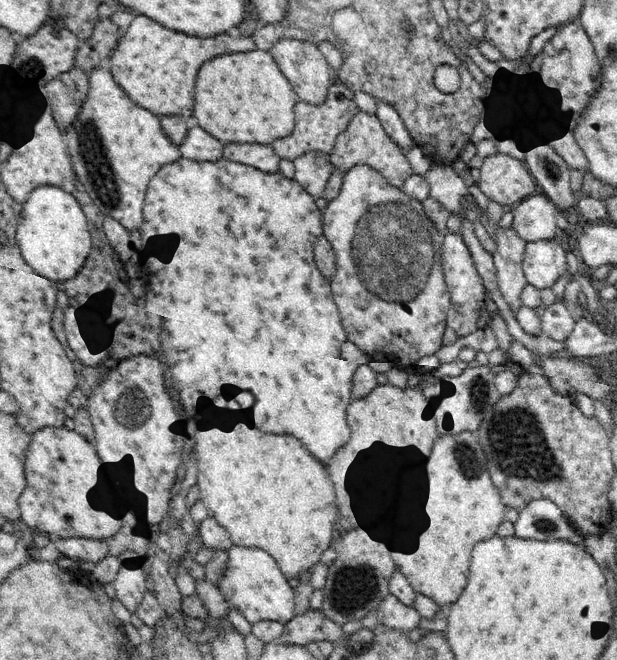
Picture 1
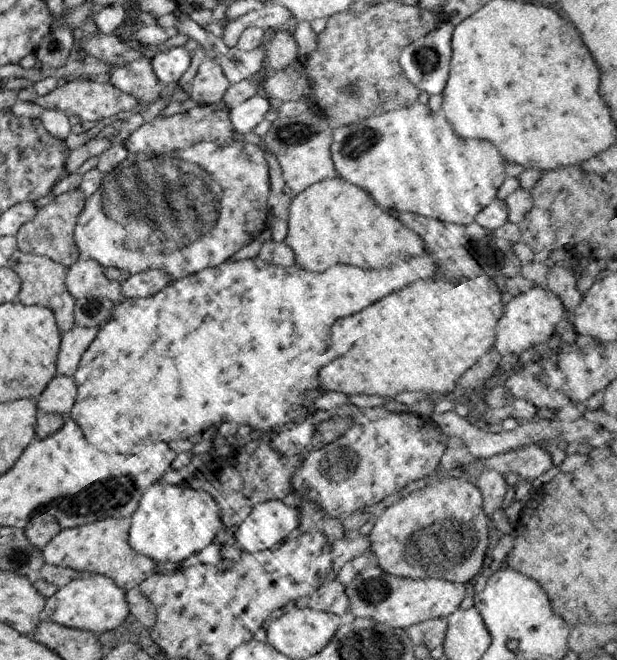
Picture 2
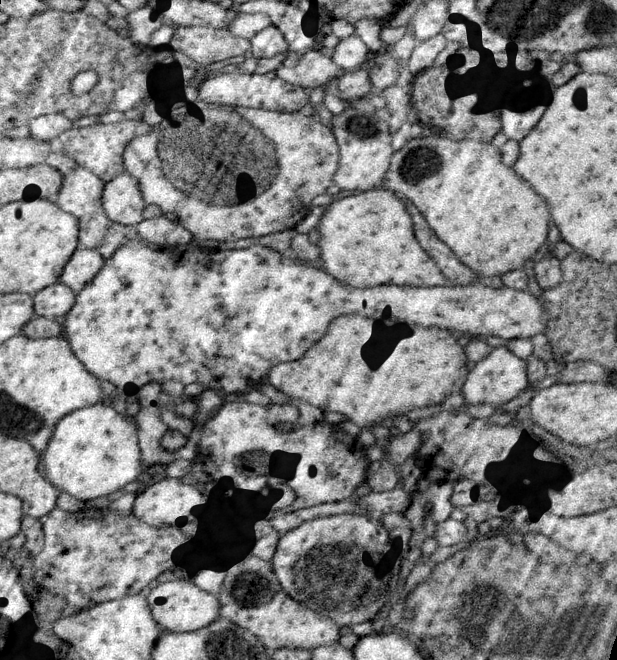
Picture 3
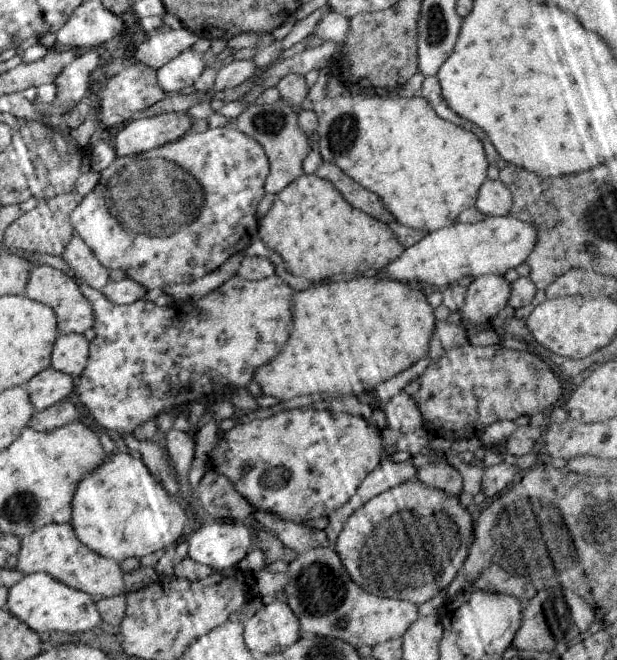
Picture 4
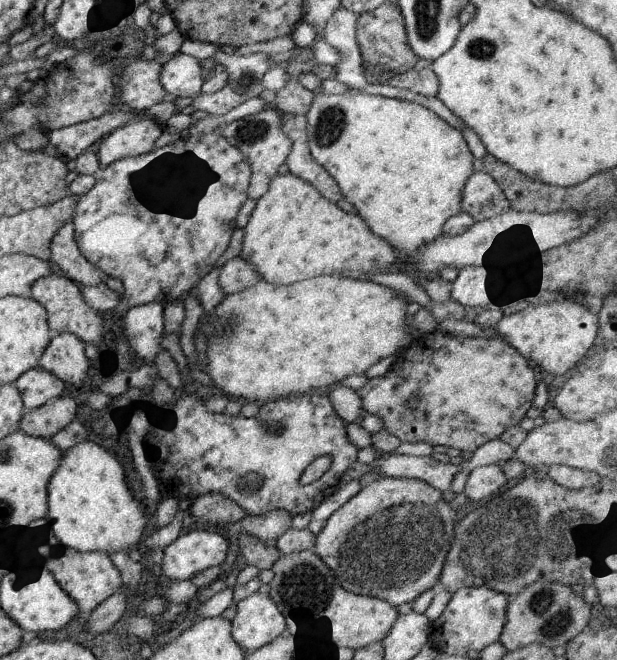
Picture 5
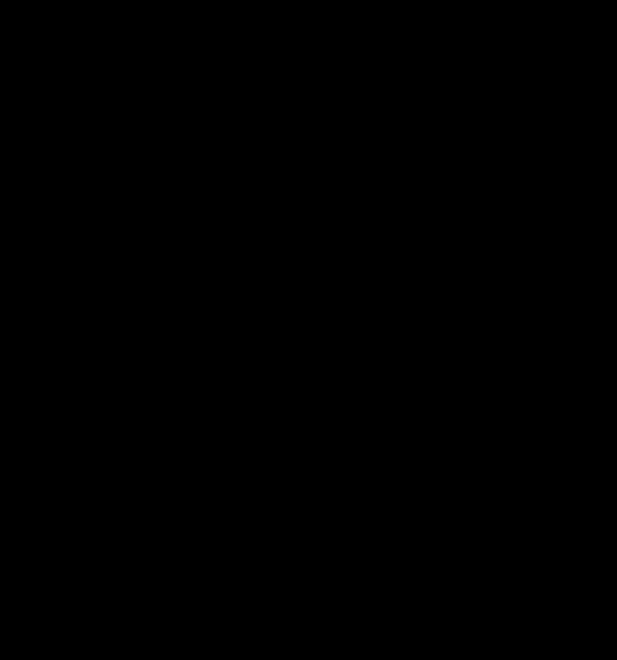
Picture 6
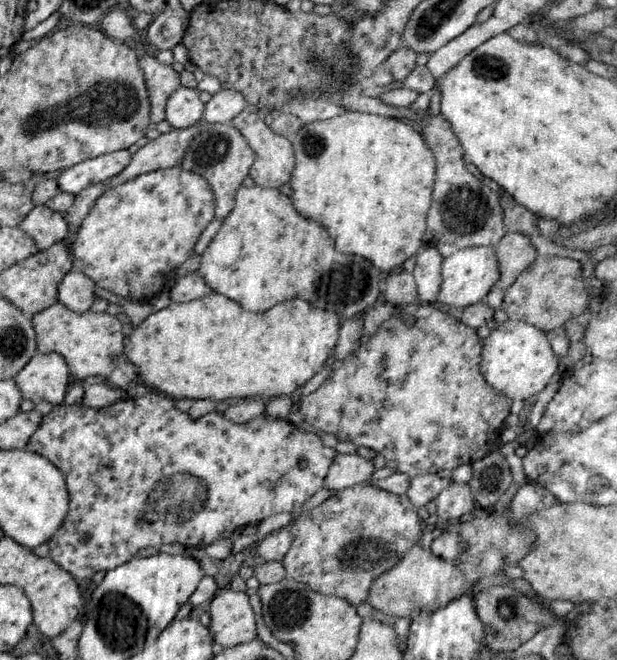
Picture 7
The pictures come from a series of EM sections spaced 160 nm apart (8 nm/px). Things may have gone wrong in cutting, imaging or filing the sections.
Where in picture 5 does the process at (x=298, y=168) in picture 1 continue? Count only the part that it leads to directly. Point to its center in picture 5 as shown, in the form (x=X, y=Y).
(x=63, y=251)

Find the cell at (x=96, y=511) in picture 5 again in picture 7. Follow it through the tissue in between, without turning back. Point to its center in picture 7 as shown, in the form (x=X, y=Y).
(x=27, y=495)

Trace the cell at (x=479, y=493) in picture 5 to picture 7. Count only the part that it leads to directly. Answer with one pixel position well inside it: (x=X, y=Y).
(x=457, y=500)

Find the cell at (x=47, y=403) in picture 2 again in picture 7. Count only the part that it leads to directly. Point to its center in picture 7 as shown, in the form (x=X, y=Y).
(x=4, y=398)

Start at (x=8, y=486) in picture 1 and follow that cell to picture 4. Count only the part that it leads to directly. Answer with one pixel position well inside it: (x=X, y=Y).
(x=329, y=605)

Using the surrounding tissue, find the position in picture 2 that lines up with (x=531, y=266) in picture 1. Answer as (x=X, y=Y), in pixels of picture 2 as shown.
(x=183, y=64)

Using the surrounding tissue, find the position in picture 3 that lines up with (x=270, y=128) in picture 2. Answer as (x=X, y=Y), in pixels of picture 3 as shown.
(x=355, y=125)

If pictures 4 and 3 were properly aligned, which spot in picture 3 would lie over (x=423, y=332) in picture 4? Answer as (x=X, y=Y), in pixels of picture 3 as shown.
(x=416, y=370)

